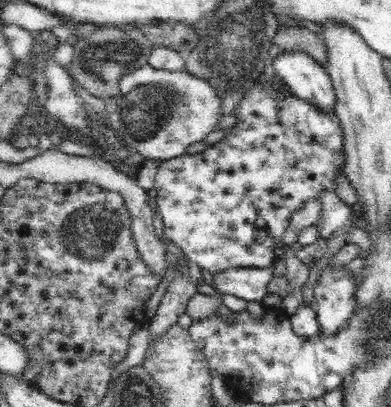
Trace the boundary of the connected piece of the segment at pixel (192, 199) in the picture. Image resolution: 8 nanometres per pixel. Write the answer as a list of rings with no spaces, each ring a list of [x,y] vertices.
[[[252,87],[240,101],[235,112],[239,114],[238,123],[224,140],[214,144],[208,150],[200,152],[200,154],[184,154],[180,157],[172,157],[163,161],[159,164],[153,184],[153,187],[157,189],[157,207],[163,217],[164,234],[182,249],[188,260],[195,261],[200,267],[207,269],[211,273],[238,267],[272,269],[277,259],[273,253],[275,245],[282,238],[282,234],[290,220],[290,216],[294,214],[294,210],[298,210],[308,198],[312,198],[312,195],[318,196],[320,190],[331,190],[334,187],[334,181],[332,181],[334,172],[342,164],[345,164],[344,153],[342,153],[342,132],[340,132],[339,118],[336,113],[326,114],[319,112],[319,110],[311,108],[308,102],[304,102],[295,96],[280,102],[275,98],[271,98],[261,87],[259,89]]]

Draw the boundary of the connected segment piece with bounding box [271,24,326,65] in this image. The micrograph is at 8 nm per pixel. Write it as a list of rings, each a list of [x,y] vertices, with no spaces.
[[[278,25],[271,38],[272,46],[284,48],[285,53],[299,52],[324,65],[326,45],[319,33],[300,26]]]

